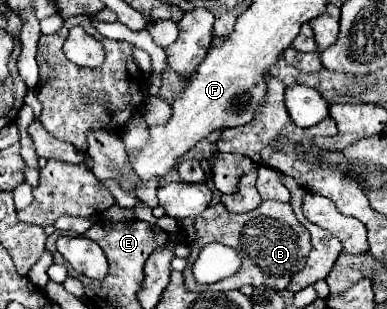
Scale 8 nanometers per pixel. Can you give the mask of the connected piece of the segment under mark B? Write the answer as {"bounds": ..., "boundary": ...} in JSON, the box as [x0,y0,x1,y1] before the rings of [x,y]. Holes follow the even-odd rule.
{"bounds":[179,200,311,292],"boundary":[[[265,200],[261,202],[253,212],[245,214],[231,214],[225,210],[225,206],[211,204],[207,210],[195,218],[183,218],[179,220],[179,232],[183,238],[183,244],[191,248],[191,254],[187,256],[187,268],[183,270],[185,286],[193,292],[207,292],[207,290],[239,290],[245,284],[251,286],[269,286],[277,292],[285,290],[291,282],[291,278],[305,266],[307,254],[311,252],[311,234],[301,222],[295,218],[289,202],[277,202],[277,200]],[[209,242],[221,242],[227,246],[233,246],[241,260],[241,272],[227,278],[219,284],[195,284],[191,266],[199,254],[199,250]]]}

